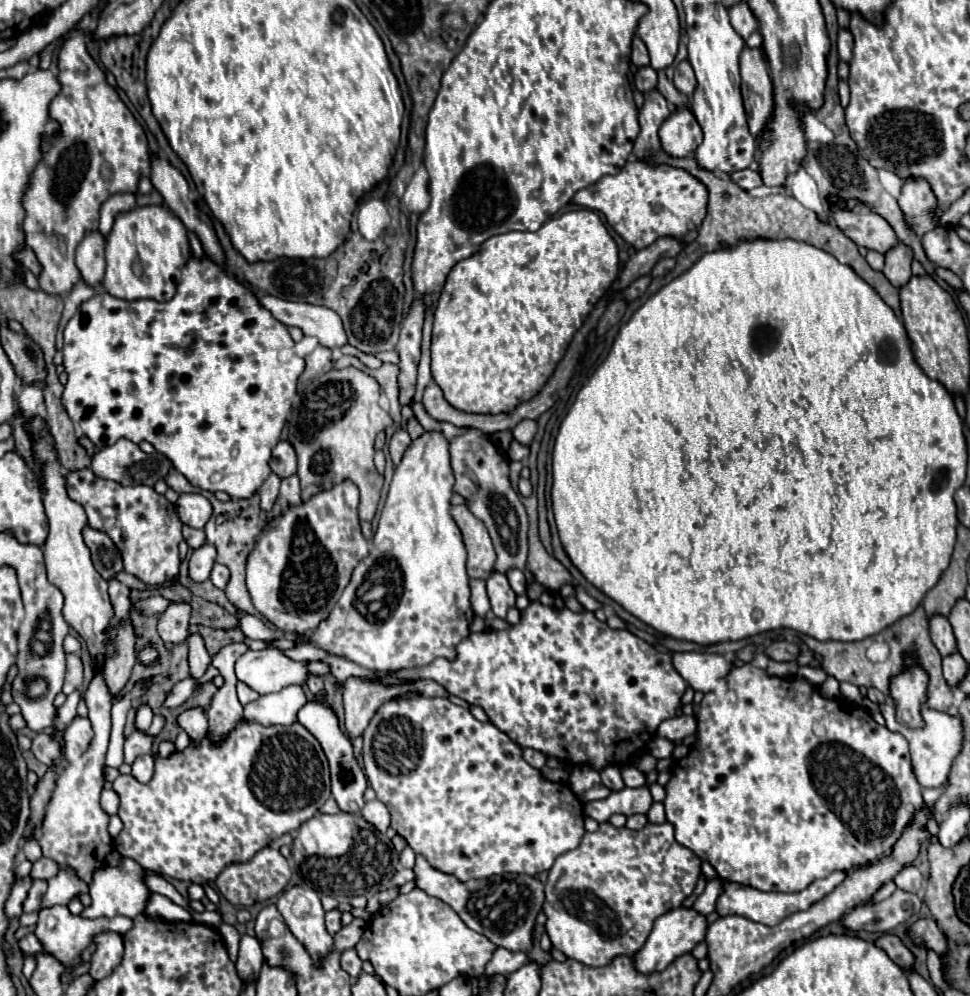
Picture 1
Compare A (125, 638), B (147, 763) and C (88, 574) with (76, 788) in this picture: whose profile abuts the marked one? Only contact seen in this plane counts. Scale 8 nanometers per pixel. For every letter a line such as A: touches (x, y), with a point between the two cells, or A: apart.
A: touches (105, 679)
B: apart
C: touches (100, 654)

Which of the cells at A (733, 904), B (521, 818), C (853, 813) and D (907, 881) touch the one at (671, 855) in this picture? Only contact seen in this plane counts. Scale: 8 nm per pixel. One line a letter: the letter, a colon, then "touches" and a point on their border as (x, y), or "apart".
A: apart
B: touches (568, 851)
C: touches (681, 843)
D: apart

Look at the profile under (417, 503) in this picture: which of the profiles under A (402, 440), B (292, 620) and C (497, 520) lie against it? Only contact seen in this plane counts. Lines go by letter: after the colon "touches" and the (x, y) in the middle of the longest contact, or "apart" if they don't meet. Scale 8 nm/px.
A: touches (403, 454)
B: touches (342, 591)
C: touches (451, 466)

